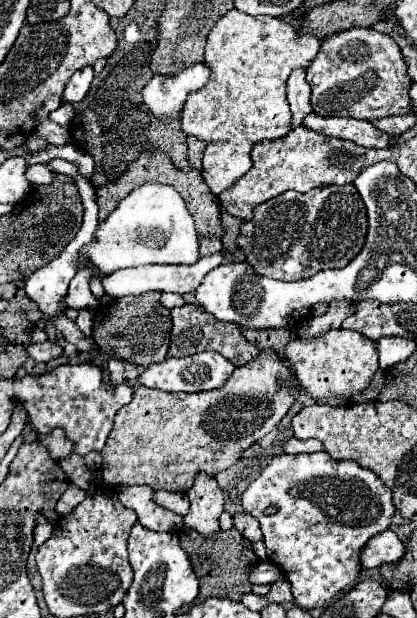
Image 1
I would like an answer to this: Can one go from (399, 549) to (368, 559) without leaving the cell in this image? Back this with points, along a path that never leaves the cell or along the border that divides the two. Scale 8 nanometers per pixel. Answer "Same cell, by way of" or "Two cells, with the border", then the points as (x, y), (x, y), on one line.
Same cell, by way of (385, 558)

